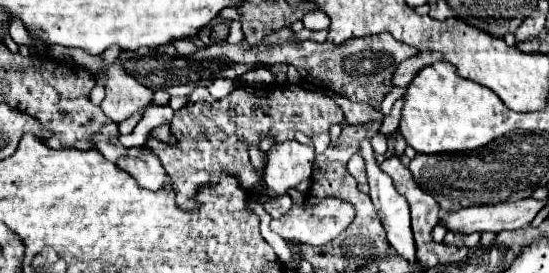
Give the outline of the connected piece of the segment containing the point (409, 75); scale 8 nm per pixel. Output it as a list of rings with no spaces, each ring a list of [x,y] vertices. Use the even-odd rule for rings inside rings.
[[[419,52],[417,56],[405,60],[399,64],[395,76],[393,76],[393,84],[395,86],[409,86],[413,82],[413,76],[417,76],[417,72],[437,60],[443,60],[443,56],[439,56],[437,52]]]

